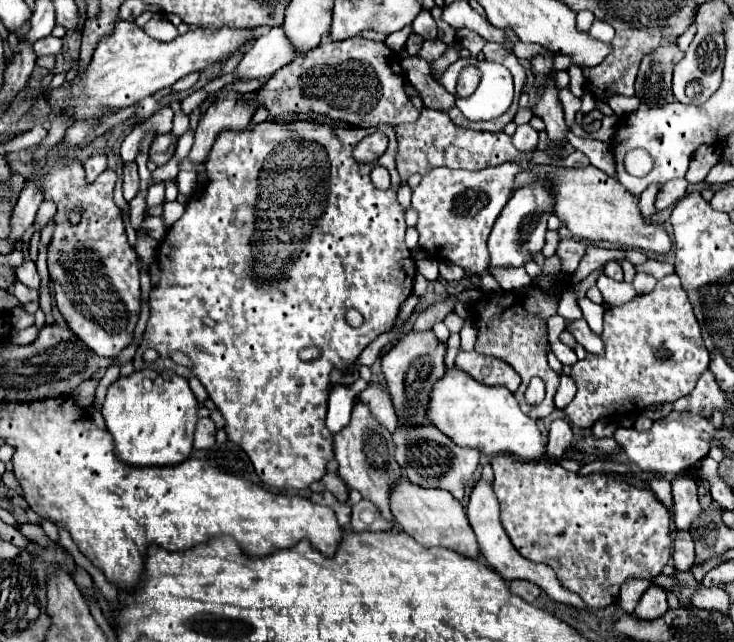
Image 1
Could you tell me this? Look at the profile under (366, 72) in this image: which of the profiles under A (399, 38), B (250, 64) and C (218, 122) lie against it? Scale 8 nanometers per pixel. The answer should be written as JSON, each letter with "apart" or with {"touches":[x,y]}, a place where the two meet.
{"A":{"touches":[392,50]},"B":{"touches":[279,69]},"C":{"touches":[247,105]}}

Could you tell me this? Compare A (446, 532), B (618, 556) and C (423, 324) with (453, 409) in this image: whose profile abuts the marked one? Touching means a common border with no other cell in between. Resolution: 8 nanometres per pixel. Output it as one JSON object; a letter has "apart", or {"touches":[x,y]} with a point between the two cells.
{"A":"apart","B":{"touches":[516,458]},"C":"apart"}

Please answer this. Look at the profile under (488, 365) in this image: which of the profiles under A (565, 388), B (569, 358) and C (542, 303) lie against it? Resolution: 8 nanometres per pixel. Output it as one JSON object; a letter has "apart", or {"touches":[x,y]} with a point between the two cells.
{"A":"apart","B":"apart","C":{"touches":[505,362]}}

